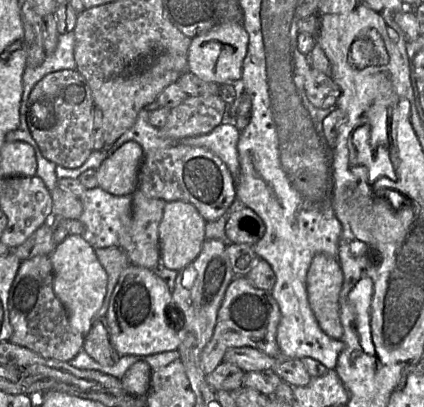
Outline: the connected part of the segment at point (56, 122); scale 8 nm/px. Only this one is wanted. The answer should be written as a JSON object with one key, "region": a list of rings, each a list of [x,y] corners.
{"region":[[[60,70],[45,75],[32,89],[26,111],[28,128],[42,155],[64,168],[82,166],[94,151],[93,110],[91,89],[77,70]]]}

